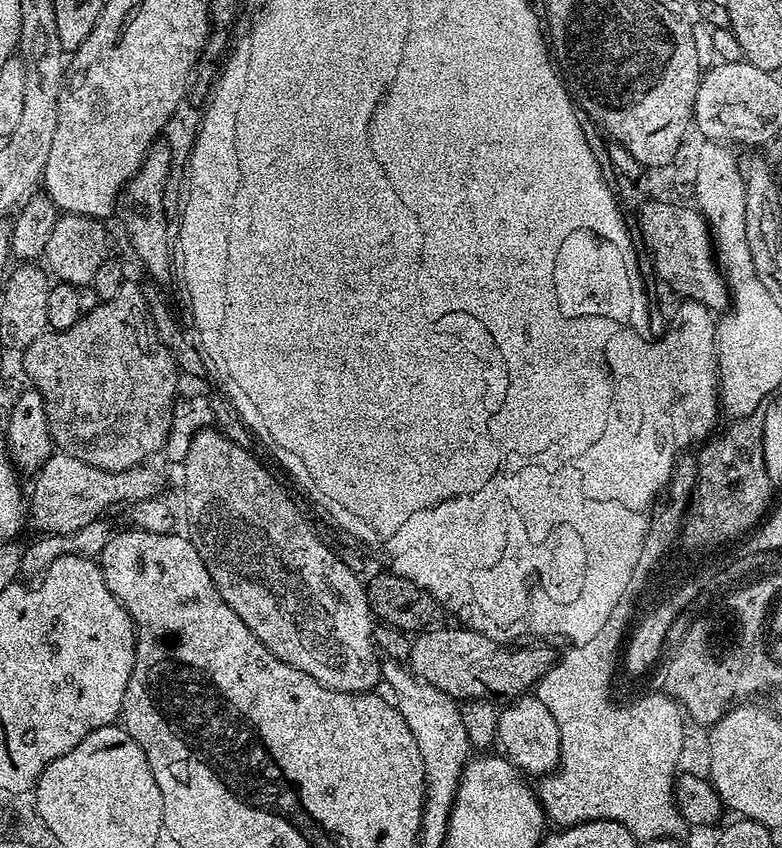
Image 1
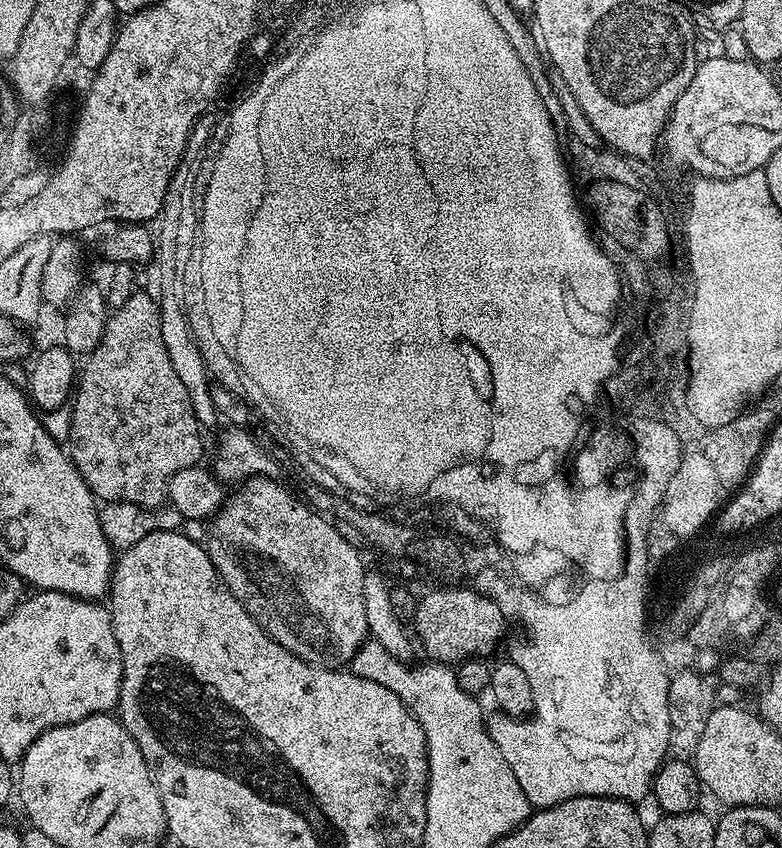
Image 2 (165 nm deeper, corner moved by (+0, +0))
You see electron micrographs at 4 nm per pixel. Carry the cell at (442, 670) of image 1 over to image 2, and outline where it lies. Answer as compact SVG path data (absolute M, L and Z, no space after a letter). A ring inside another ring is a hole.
M436 586L431 589L433 592L428 592L420 601L416 604L416 632L414 628L414 636L418 641L420 639L420 644L424 647L424 652L428 655L427 659L432 662L439 662L449 666L455 666L460 663L461 660L471 660L473 658L484 658L489 654L487 652L492 652L496 648L496 643L504 636L504 616L506 620L506 612L501 605L497 604L495 600L491 600L488 596L480 596L479 599L475 598L471 593L471 588L449 588L447 586Z

